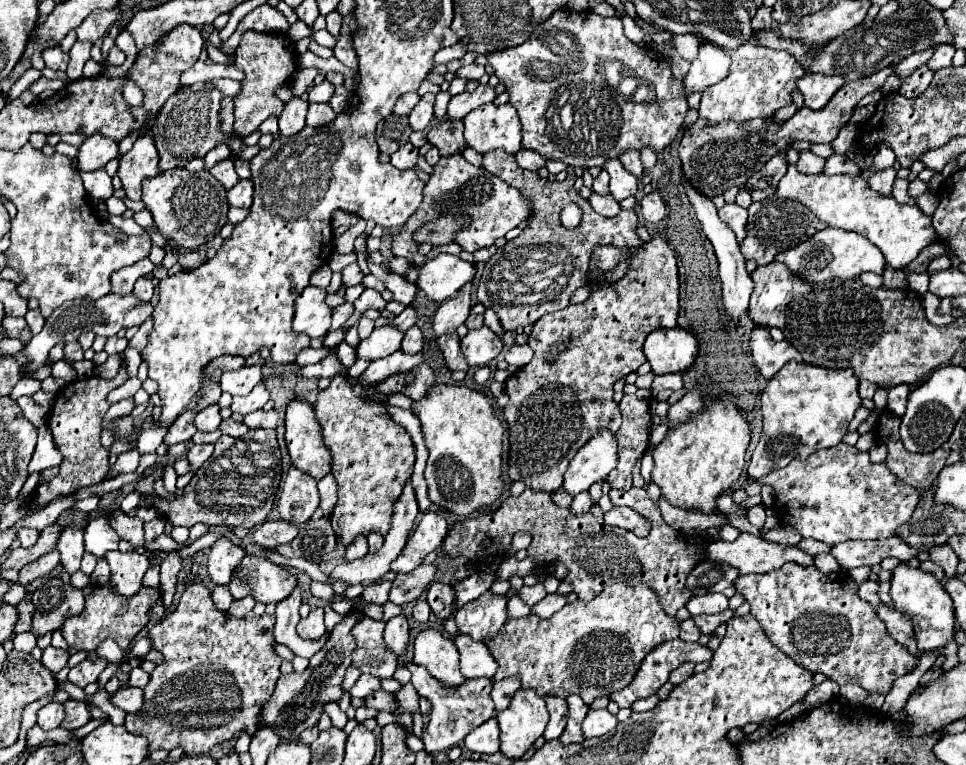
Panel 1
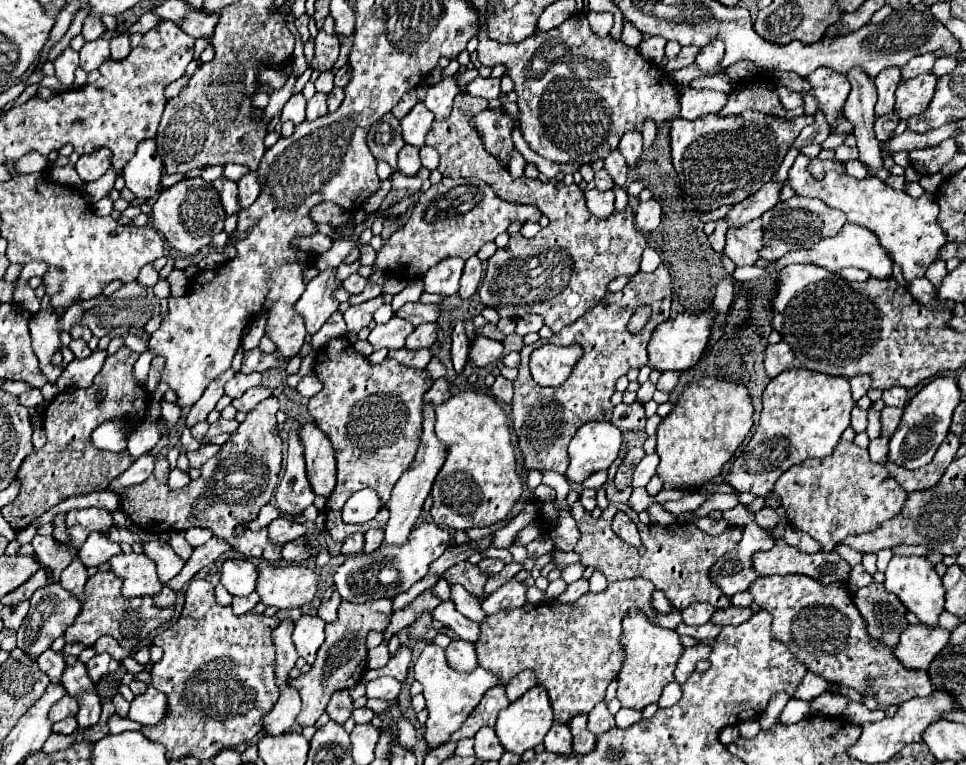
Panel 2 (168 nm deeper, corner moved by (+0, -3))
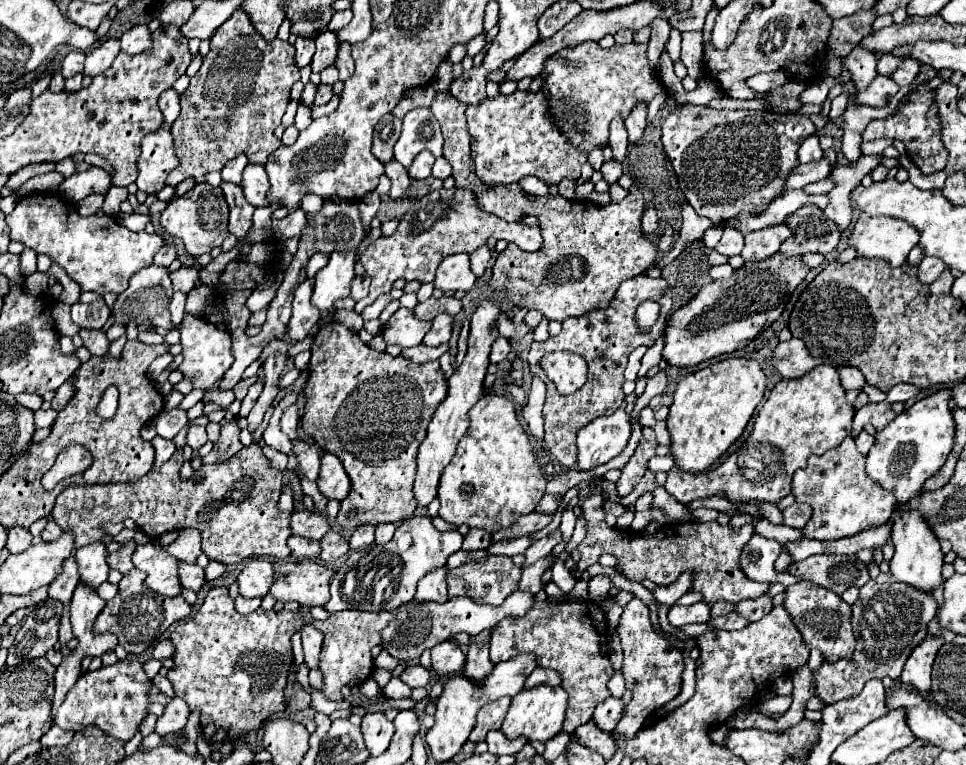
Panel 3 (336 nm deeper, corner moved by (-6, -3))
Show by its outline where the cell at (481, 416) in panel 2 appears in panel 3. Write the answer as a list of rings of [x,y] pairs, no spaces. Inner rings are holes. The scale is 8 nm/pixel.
[[[484,395],[470,409],[468,417],[470,417],[468,431],[460,439],[460,443],[456,447],[456,455],[452,457],[452,461],[446,465],[446,469],[440,475],[440,485],[438,485],[440,511],[438,511],[438,515],[446,523],[452,523],[452,525],[482,523],[482,525],[468,525],[468,527],[480,527],[490,533],[496,533],[500,529],[514,525],[520,515],[532,513],[536,509],[538,501],[546,493],[546,473],[538,465],[538,457],[530,445],[530,439],[516,419],[512,399],[498,397],[498,395]]]

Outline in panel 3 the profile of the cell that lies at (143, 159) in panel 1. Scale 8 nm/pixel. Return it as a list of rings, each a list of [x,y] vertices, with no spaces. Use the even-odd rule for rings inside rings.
[[[162,125],[158,131],[150,133],[142,141],[142,155],[138,159],[138,179],[136,185],[148,195],[156,195],[168,177],[168,173],[178,167],[178,157],[174,153],[174,139],[170,127]]]

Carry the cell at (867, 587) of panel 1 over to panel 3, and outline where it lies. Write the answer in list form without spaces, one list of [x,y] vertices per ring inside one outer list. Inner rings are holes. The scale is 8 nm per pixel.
[[[880,573],[876,579],[870,579],[852,605],[852,633],[856,637],[852,665],[850,661],[824,661],[822,667],[814,671],[816,695],[824,703],[836,703],[858,695],[868,679],[884,679],[886,675],[898,679],[912,649],[926,639],[928,623],[934,619],[936,609],[938,605],[932,595],[892,579],[892,573]]]

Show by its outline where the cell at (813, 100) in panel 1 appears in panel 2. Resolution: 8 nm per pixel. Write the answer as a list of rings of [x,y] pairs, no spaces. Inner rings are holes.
[[[820,67],[812,75],[808,75],[806,81],[812,87],[808,93],[818,99],[818,107],[824,113],[826,121],[834,125],[850,93],[850,83],[846,83],[846,75],[840,75],[828,67]]]

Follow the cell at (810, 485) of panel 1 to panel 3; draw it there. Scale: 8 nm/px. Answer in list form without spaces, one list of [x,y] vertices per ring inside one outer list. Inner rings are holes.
[[[846,437],[836,449],[830,449],[820,457],[812,455],[808,459],[808,467],[794,473],[792,495],[798,503],[808,503],[814,509],[812,519],[802,531],[808,539],[842,539],[856,535],[868,527],[880,527],[882,523],[890,521],[896,499],[890,491],[882,489],[878,483],[866,477],[864,463],[866,457],[858,453],[854,439]]]

